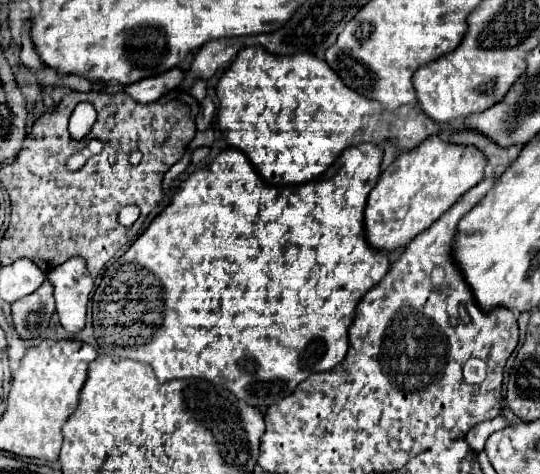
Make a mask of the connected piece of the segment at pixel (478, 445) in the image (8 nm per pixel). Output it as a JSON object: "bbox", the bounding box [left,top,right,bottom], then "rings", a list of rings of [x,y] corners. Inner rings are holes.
{"bbox":[466,416,506,452],"rings":[[[496,416],[494,420],[476,424],[476,426],[466,434],[466,442],[468,442],[468,446],[470,446],[474,452],[482,452],[486,438],[488,438],[492,432],[496,432],[496,430],[502,430],[504,426],[506,426],[506,420],[504,420],[502,416]]]}

